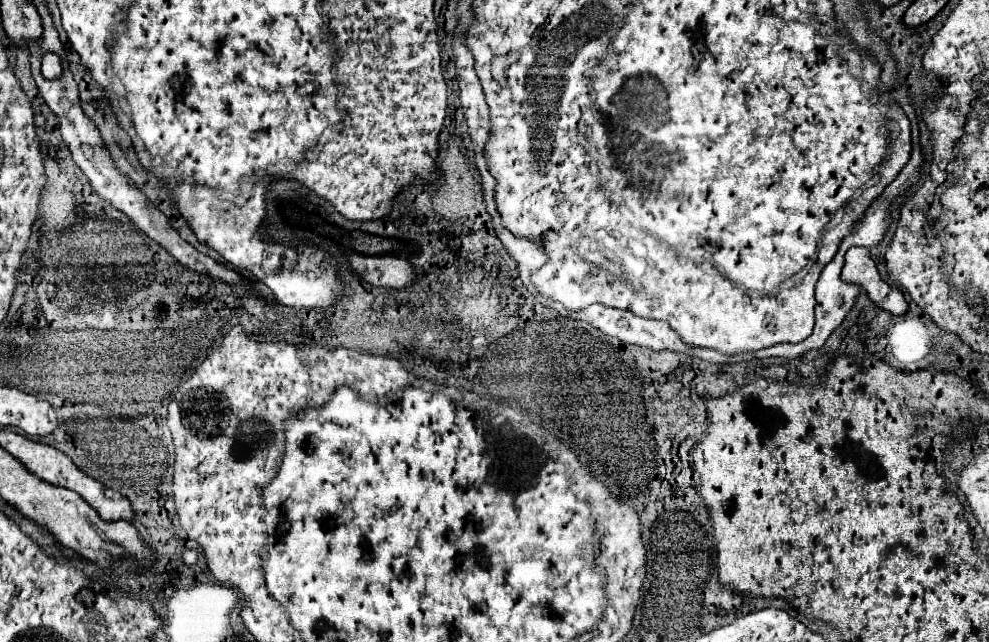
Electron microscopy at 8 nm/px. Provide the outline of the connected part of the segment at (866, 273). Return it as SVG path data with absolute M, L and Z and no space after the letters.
M853 246L847 250L845 266L841 270L841 280L857 282L857 286L861 286L861 290L869 296L869 300L877 308L883 308L889 314L907 312L907 302L905 302L903 294L897 288L893 288L881 280L881 274L869 256L869 250L865 250L865 248Z

